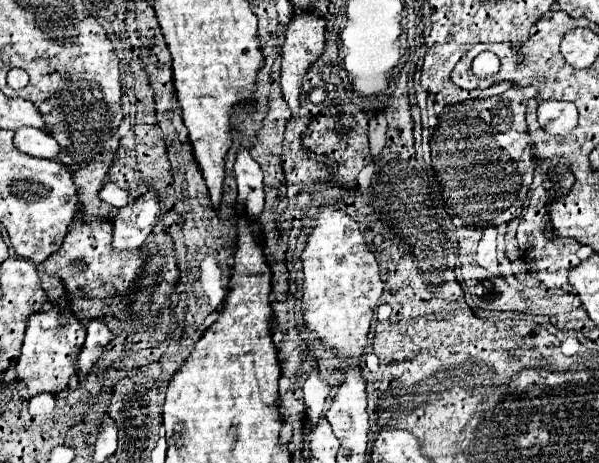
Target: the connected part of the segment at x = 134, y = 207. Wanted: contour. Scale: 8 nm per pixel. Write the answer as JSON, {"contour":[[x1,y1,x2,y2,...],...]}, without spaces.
{"contour":[[153,190,143,194,141,198,133,200,127,208,121,208,119,214,113,220,113,248,115,250,137,250,145,244,147,236,151,234,153,226,157,224,159,218,159,202]]}

